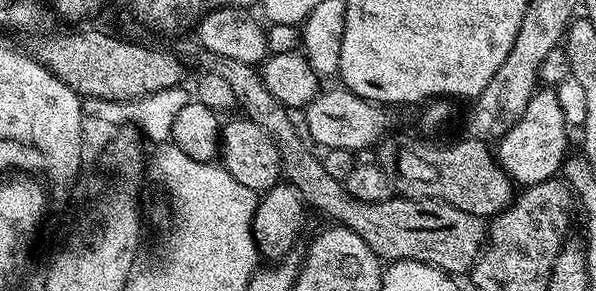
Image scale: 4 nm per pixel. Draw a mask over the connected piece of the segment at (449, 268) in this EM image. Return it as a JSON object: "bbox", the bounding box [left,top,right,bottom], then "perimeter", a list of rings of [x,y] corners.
{"bbox":[176,39,486,275],"perimeter":[[[189,39],[176,47],[177,54],[198,67],[201,72],[220,73],[230,83],[236,105],[244,105],[243,116],[249,121],[258,123],[275,140],[280,152],[280,168],[283,176],[303,197],[309,206],[312,205],[325,213],[337,225],[353,229],[374,251],[376,256],[385,262],[422,261],[443,269],[449,275],[467,274],[476,263],[486,244],[486,221],[470,211],[462,211],[445,201],[436,201],[433,197],[406,197],[393,195],[386,201],[358,201],[352,197],[345,182],[326,175],[326,167],[319,156],[308,150],[309,142],[300,138],[296,125],[292,122],[293,114],[280,104],[270,91],[266,91],[264,74],[256,65],[242,63],[242,59],[226,59],[206,50],[198,41]]]}

